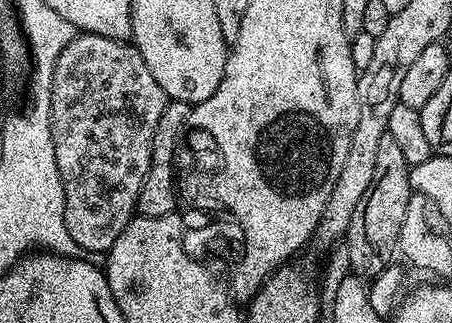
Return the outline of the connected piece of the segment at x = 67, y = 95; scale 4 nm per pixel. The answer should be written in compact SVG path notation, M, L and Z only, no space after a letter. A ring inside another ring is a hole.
M79 33L61 49L51 78L51 136L65 193L65 229L80 252L110 251L125 225L135 218L141 185L151 164L153 133L168 102L167 94L149 73L145 57L130 42Z

